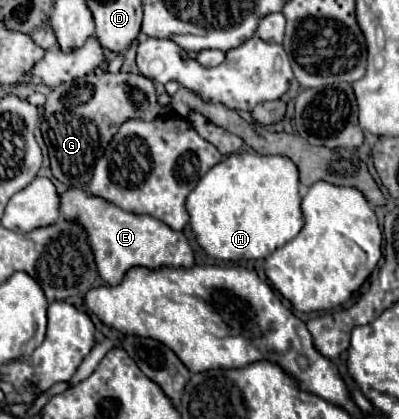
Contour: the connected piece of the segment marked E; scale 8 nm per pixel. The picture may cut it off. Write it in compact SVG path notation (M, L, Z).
M71 188L61 196L61 212L67 220L79 222L87 234L95 254L99 276L109 284L121 284L123 276L135 268L191 268L195 264L193 250L183 232L169 228L165 222L145 216L145 214L131 214L115 204L109 204L97 196L91 196L83 188Z

